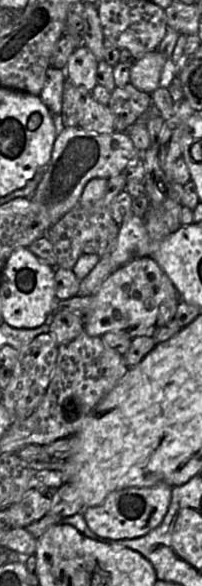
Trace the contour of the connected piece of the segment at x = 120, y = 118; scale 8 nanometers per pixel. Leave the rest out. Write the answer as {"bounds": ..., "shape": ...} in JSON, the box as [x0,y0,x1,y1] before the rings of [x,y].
{"bounds":[108,83,153,132],"shape":[[[131,83],[116,87],[111,94],[108,107],[114,116],[117,132],[126,132],[153,105],[152,96]]]}

